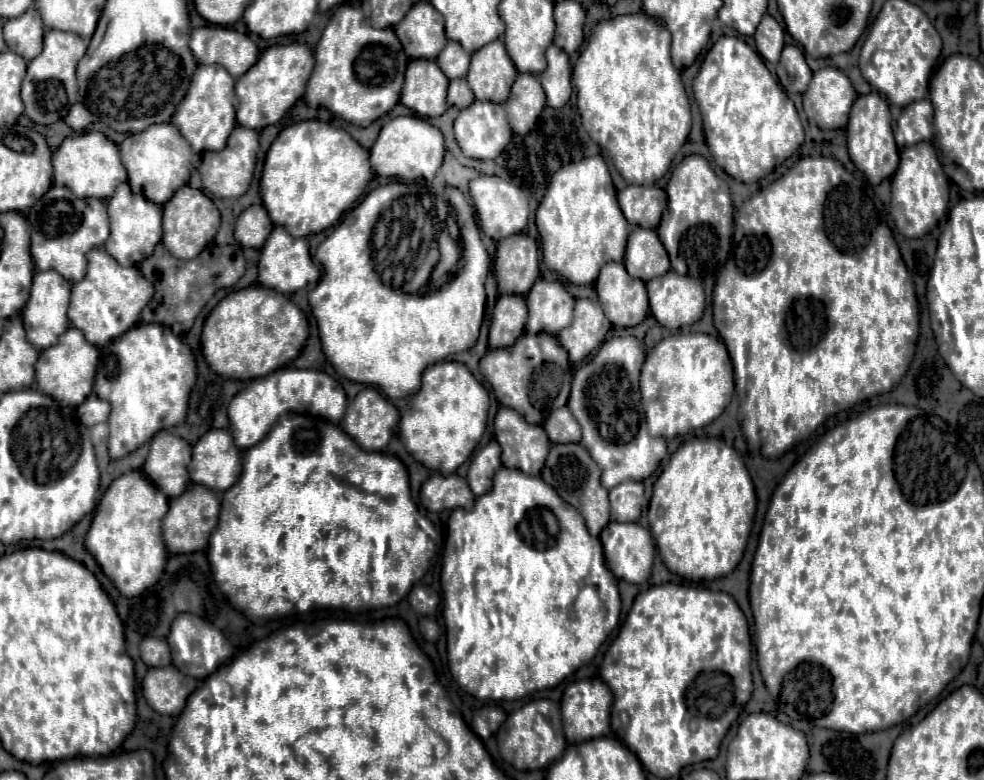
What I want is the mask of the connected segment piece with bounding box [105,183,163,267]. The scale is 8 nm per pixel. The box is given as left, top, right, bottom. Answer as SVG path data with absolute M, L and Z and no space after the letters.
M121 183L121 187L117 187L115 195L109 199L109 223L111 223L111 235L105 241L105 251L109 255L113 255L113 259L117 259L117 263L121 263L123 267L133 267L139 265L143 259L147 259L155 245L161 241L161 227L149 227L143 225L139 215L133 215L133 193L131 193L127 183Z

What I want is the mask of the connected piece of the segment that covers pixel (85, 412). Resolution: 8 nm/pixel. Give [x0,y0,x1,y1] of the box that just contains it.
[77,395,109,427]

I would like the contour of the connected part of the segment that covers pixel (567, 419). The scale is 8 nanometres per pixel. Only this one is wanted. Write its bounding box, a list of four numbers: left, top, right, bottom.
[543,407,581,443]

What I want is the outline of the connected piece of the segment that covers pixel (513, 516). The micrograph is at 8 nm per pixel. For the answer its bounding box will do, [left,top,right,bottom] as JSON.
[441,467,621,699]

